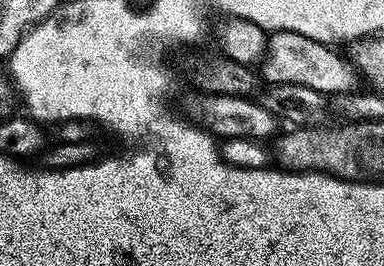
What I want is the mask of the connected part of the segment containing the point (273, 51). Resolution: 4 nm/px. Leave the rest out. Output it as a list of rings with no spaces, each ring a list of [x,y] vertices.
[[[293,31],[271,33],[265,54],[267,66],[261,69],[261,77],[271,85],[300,85],[325,94],[349,93],[358,86],[355,84],[361,80],[361,73],[339,53],[342,52],[338,48],[323,45],[320,41],[297,35]]]

